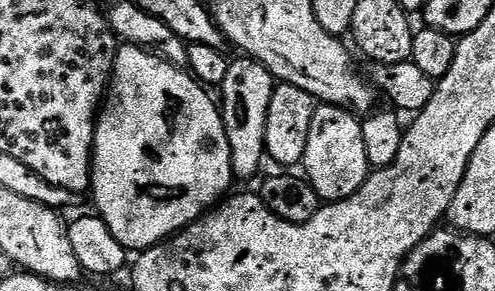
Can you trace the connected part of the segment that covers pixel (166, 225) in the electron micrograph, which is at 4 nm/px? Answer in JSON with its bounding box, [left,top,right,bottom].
[92,43,236,250]

